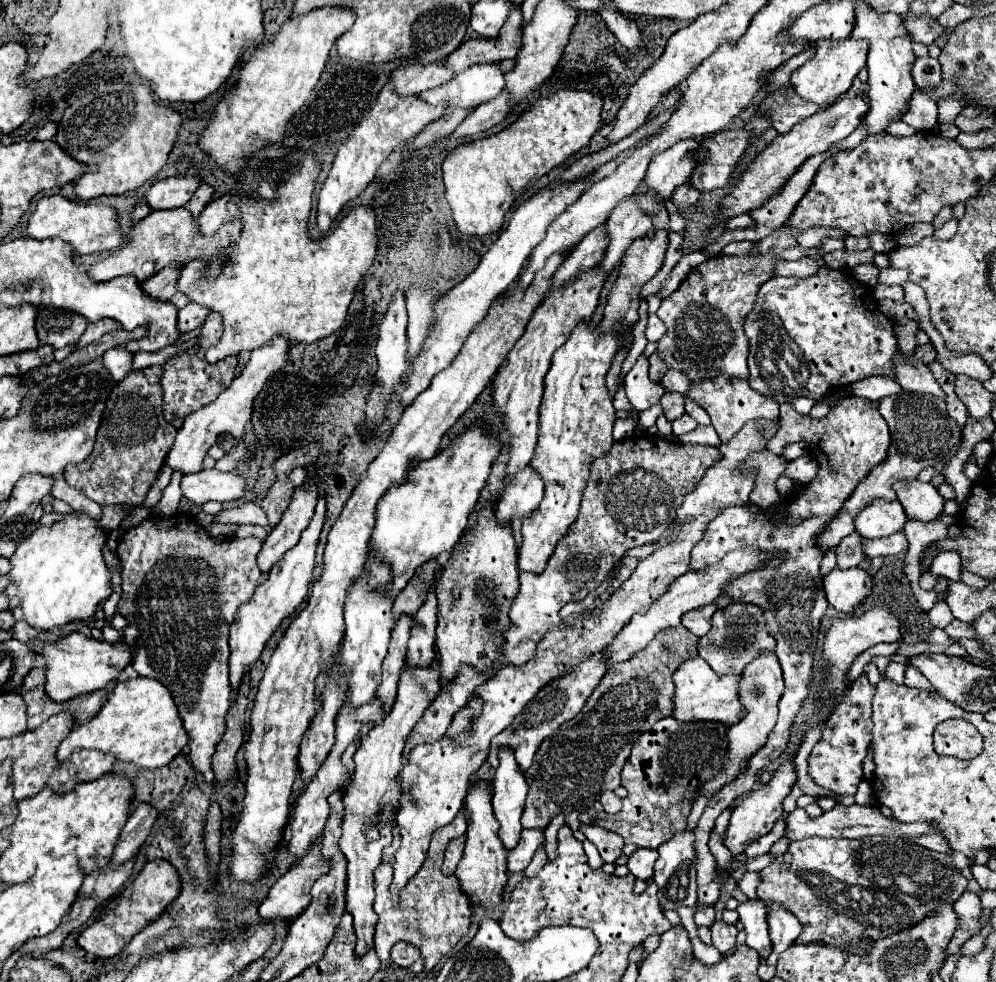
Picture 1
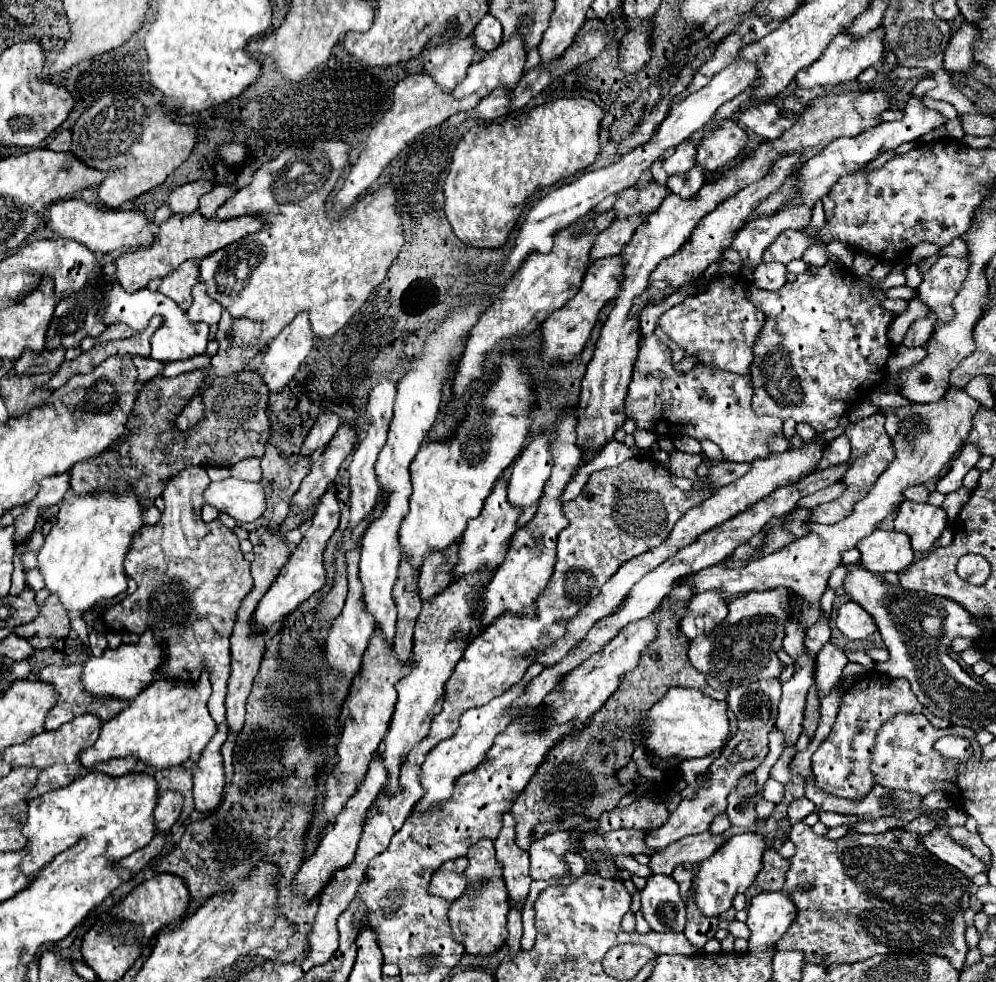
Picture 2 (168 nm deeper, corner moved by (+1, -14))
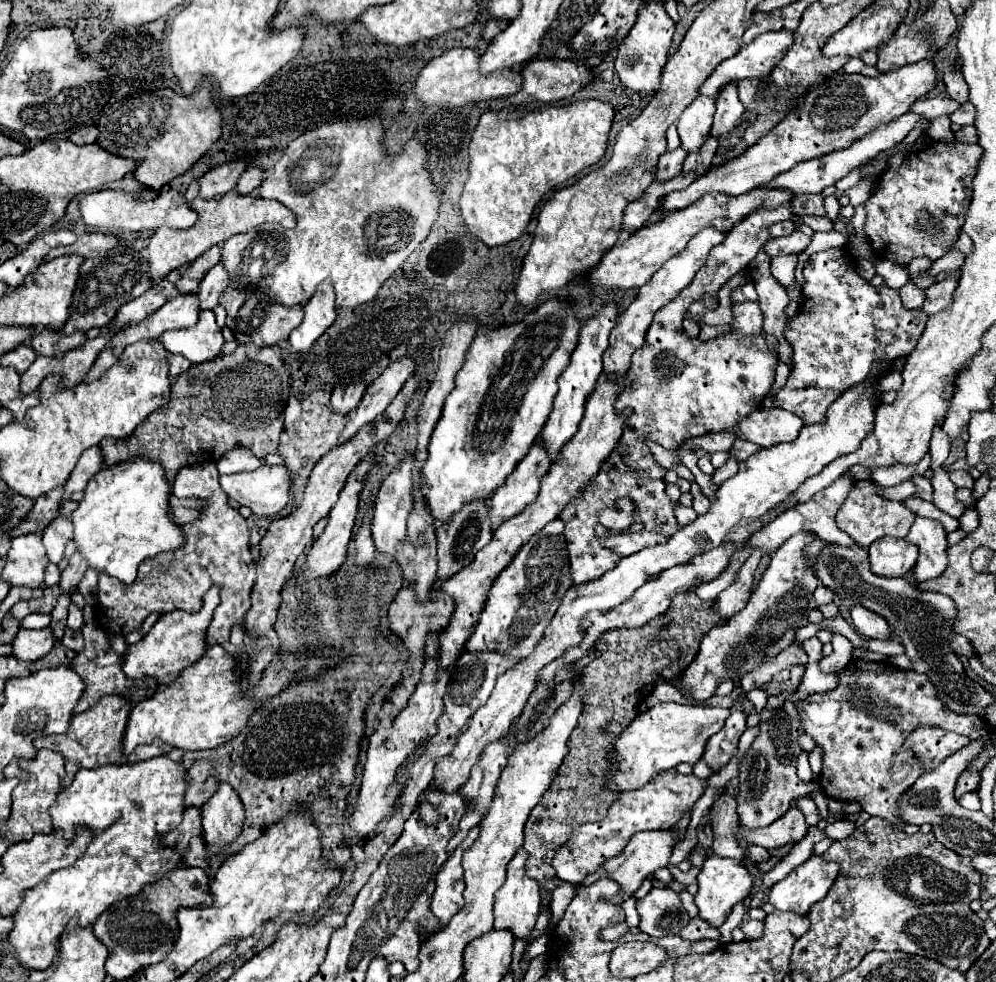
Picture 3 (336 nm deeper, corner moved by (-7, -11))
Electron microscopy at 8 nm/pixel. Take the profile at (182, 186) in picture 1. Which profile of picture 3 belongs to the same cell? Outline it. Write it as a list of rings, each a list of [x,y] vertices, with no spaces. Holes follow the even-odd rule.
[[[241,159],[211,169],[199,179],[199,197],[215,199],[225,195],[237,185],[237,179],[243,171],[245,171],[245,163]]]

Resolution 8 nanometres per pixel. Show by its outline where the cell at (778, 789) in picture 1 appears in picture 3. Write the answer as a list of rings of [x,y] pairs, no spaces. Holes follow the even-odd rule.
[[[711,855],[705,865],[701,867],[701,873],[697,877],[699,891],[695,895],[695,905],[699,905],[699,915],[711,923],[713,927],[719,927],[727,915],[731,913],[733,905],[743,901],[751,889],[753,889],[753,873],[743,865],[741,859],[729,859],[729,857],[719,857]]]

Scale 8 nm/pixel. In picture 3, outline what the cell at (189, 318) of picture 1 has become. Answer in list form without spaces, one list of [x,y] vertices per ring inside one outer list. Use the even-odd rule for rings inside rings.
[[[215,265],[201,281],[201,287],[197,291],[199,297],[199,307],[201,309],[215,309],[219,305],[219,297],[225,291],[229,281],[227,271],[221,265]]]

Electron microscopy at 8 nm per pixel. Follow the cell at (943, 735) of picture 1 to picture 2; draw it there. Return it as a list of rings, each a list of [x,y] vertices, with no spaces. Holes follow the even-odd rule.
[[[943,736],[941,740],[937,740],[935,748],[947,756],[947,758],[955,758],[959,762],[965,762],[971,756],[971,746],[965,738],[959,736]]]

